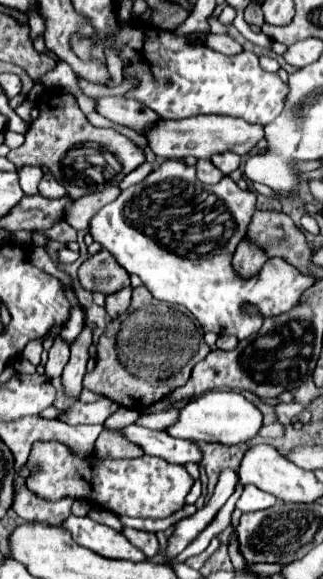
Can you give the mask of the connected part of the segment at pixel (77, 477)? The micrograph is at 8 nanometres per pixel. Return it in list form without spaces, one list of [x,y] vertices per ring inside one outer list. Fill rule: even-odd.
[[[37,441],[29,453],[27,469],[27,487],[43,499],[57,501],[63,497],[77,497],[119,515],[143,519],[157,519],[179,511],[179,507],[185,505],[185,497],[193,485],[193,477],[185,471],[183,465],[173,465],[159,457],[143,455],[137,459],[113,461],[91,455],[89,459],[77,459],[65,445],[57,441],[47,441],[47,445]]]

